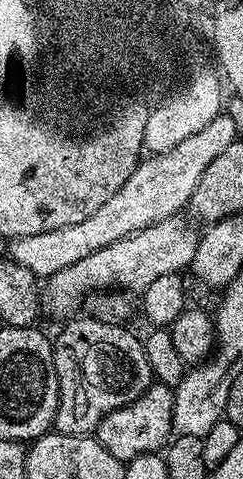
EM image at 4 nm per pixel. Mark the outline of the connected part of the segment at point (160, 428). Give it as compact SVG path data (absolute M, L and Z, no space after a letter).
M160 383L150 385L135 403L111 411L99 423L95 434L97 441L115 455L115 459L126 463L144 453L157 453L164 450L174 436L173 427L173 389Z

